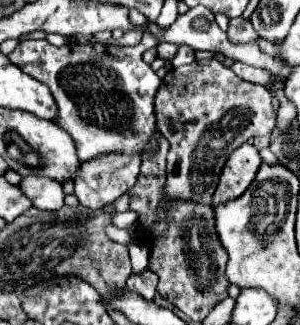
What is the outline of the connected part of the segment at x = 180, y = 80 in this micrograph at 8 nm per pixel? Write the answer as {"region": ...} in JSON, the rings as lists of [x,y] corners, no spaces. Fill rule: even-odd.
{"region":[[[216,58],[170,68],[154,102],[158,128],[170,142],[166,196],[172,200],[182,198],[212,204],[212,194],[230,154],[250,138],[268,136],[276,128],[276,110],[270,92],[262,86],[242,82]]]}

